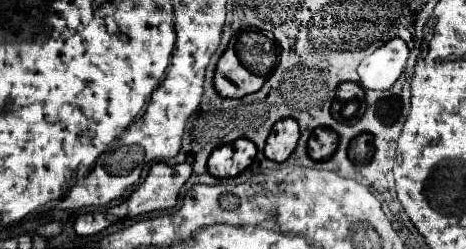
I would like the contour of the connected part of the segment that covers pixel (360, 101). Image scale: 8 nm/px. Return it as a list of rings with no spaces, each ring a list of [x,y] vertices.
[[[340,83],[332,111],[340,123],[356,123],[366,111],[364,89],[358,83]]]

